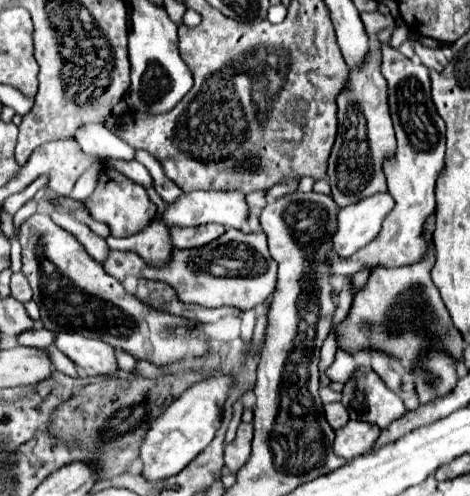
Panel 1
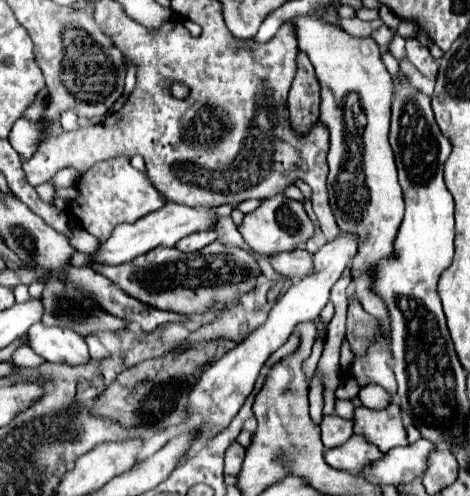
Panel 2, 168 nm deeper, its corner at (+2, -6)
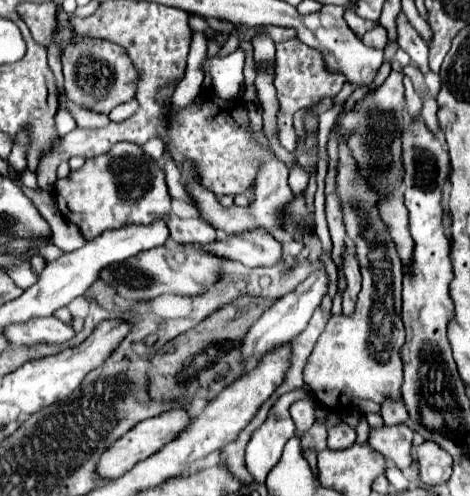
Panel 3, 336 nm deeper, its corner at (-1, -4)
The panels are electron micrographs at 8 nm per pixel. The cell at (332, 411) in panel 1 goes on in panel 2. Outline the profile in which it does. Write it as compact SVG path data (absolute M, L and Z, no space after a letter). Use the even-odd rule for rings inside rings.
M324 416L322 424L320 424L320 430L322 430L322 444L324 448L336 448L340 444L344 444L354 432L352 432L352 422L350 420L344 420L340 416Z

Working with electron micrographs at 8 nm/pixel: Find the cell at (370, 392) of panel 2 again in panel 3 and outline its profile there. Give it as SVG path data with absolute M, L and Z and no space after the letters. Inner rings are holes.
M385 398L385 400L381 402L381 418L385 420L385 424L407 422L407 408L405 408L403 400ZM399 412L401 412L401 414L399 414Z

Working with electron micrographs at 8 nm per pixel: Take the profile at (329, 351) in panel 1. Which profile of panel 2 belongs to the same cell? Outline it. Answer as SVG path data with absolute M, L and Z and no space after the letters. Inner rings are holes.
M314 376L312 378L312 384L310 384L310 390L308 394L310 416L316 424L320 424L322 421L322 408L324 408L324 400L322 400L322 384L320 384L320 378Z

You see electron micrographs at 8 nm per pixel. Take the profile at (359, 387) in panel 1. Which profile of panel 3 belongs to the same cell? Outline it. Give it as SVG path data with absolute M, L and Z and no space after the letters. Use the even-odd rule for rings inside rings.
M395 424L395 426L381 426L371 428L367 444L381 452L387 460L391 460L397 468L405 470L411 464L411 440L413 430L407 424Z

